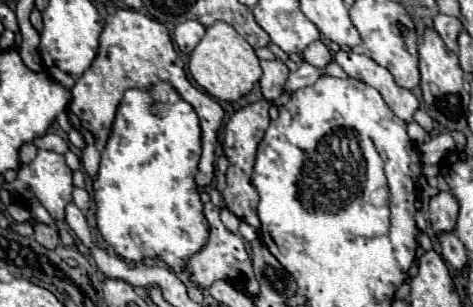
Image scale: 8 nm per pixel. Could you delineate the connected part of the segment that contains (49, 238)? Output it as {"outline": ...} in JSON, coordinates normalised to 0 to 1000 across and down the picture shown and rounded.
{"outline":[[[72,726],[72,772],[97,811],[118,811],[127,798],[127,772],[123,772],[118,746],[110,746],[110,739],[93,733],[93,726]]]}

